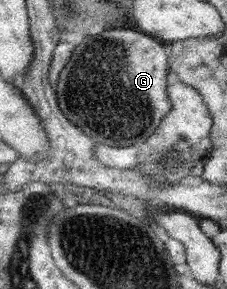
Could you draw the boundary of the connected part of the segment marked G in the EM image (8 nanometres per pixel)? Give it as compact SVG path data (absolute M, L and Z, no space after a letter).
M93 30L86 34L73 48L74 56L70 56L70 64L62 68L62 76L58 77L56 102L64 118L68 118L80 132L92 138L98 144L114 144L114 146L138 146L156 130L162 118L169 114L171 101L166 98L167 86L164 80L168 56L156 39L148 38L140 32L132 30Z

